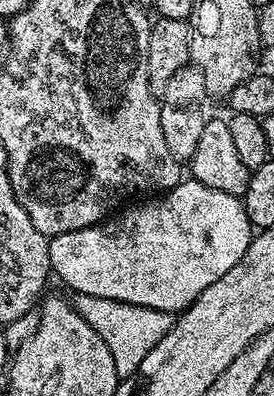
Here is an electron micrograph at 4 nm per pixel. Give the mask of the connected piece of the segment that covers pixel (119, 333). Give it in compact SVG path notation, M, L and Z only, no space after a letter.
M87 294L77 295L73 299L74 307L78 310L92 328L108 344L108 352L112 352L112 360L116 360L116 372L119 376L134 374L136 368L140 368L140 360L164 340L164 336L172 328L175 320L173 313L166 310L158 310L157 305L137 306L136 304L124 304L120 300L104 300L103 298L93 298Z

